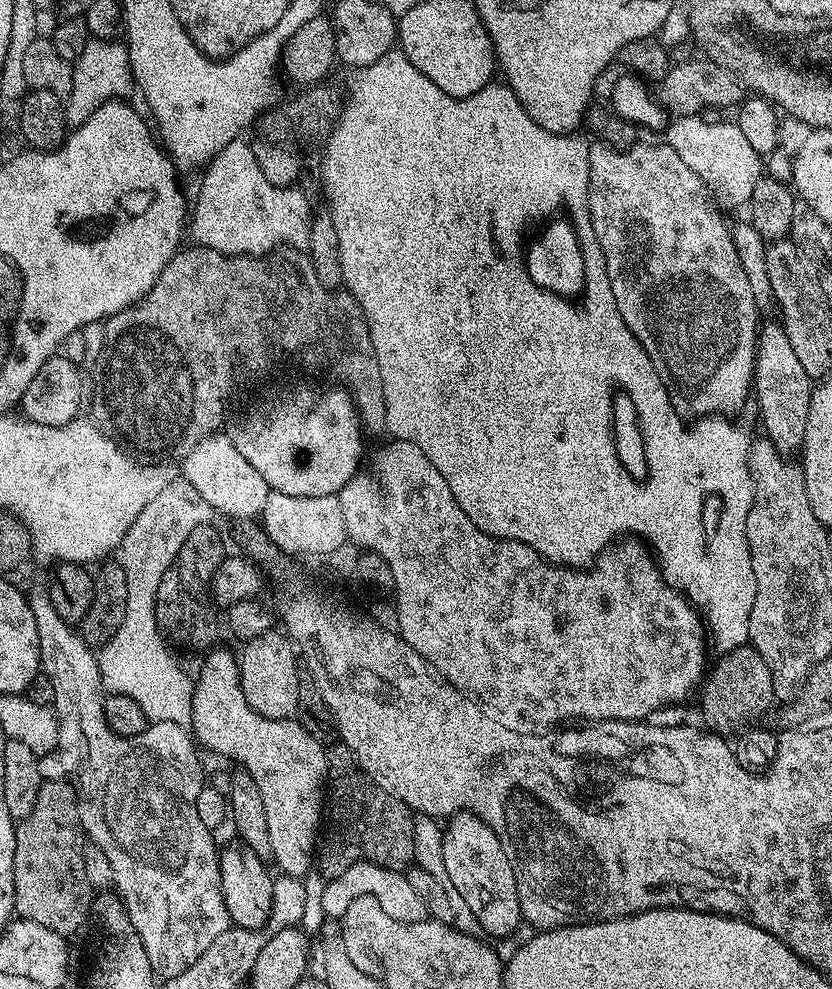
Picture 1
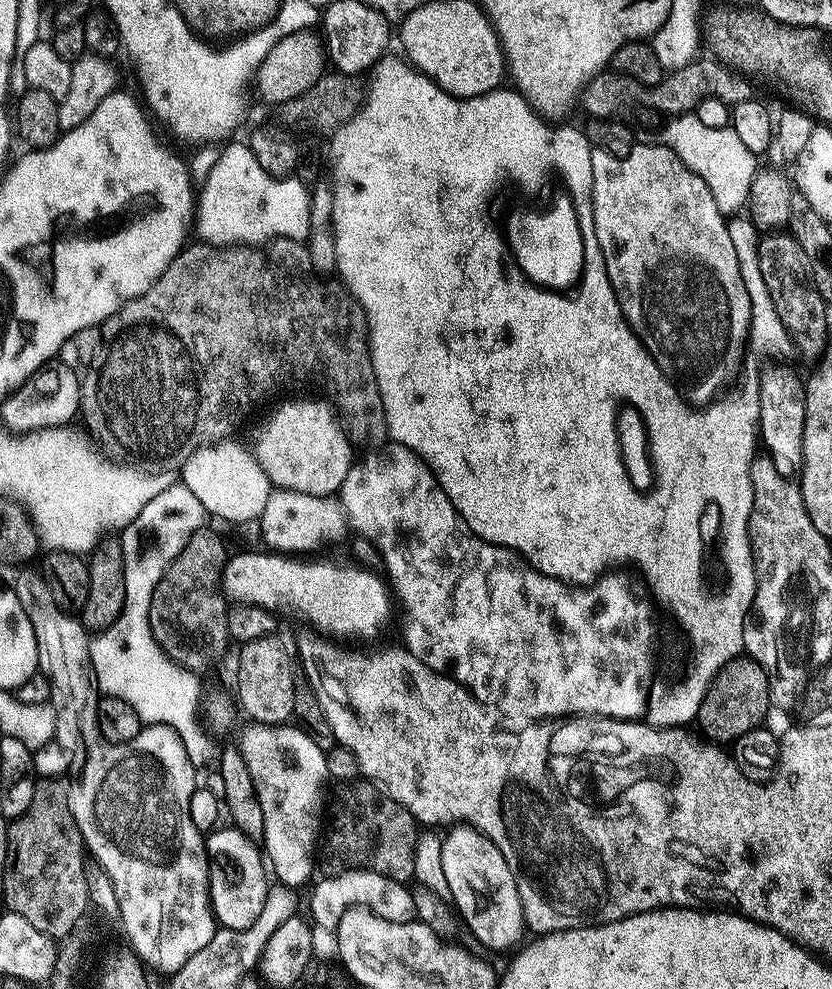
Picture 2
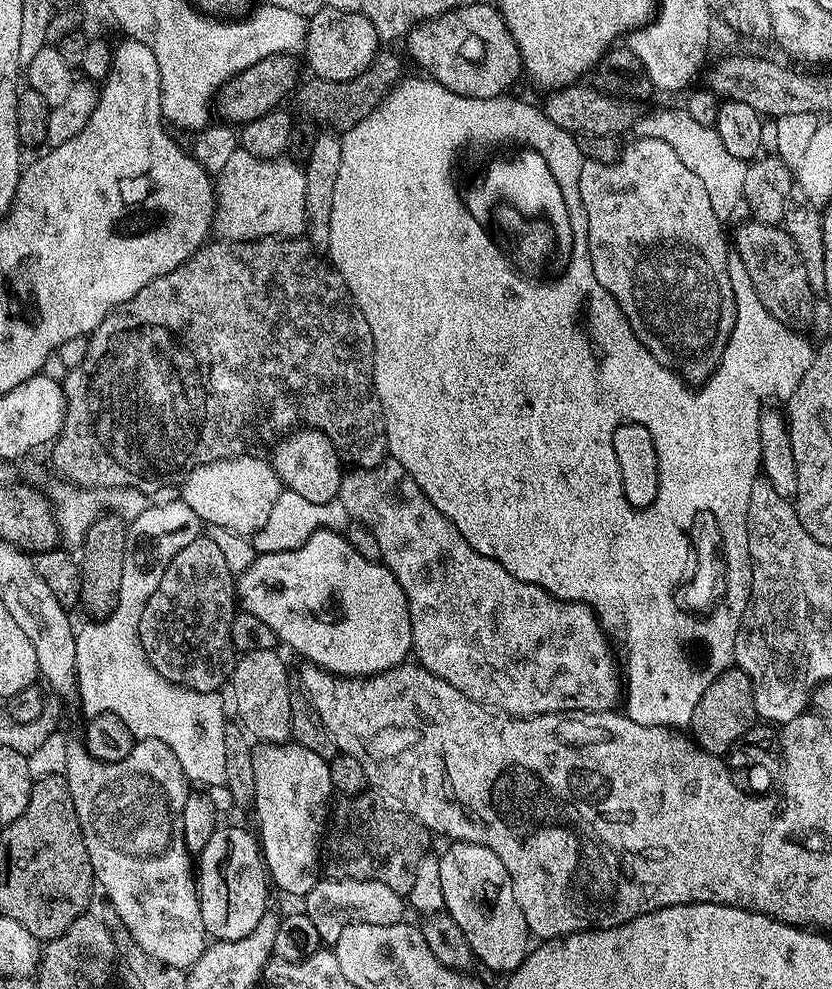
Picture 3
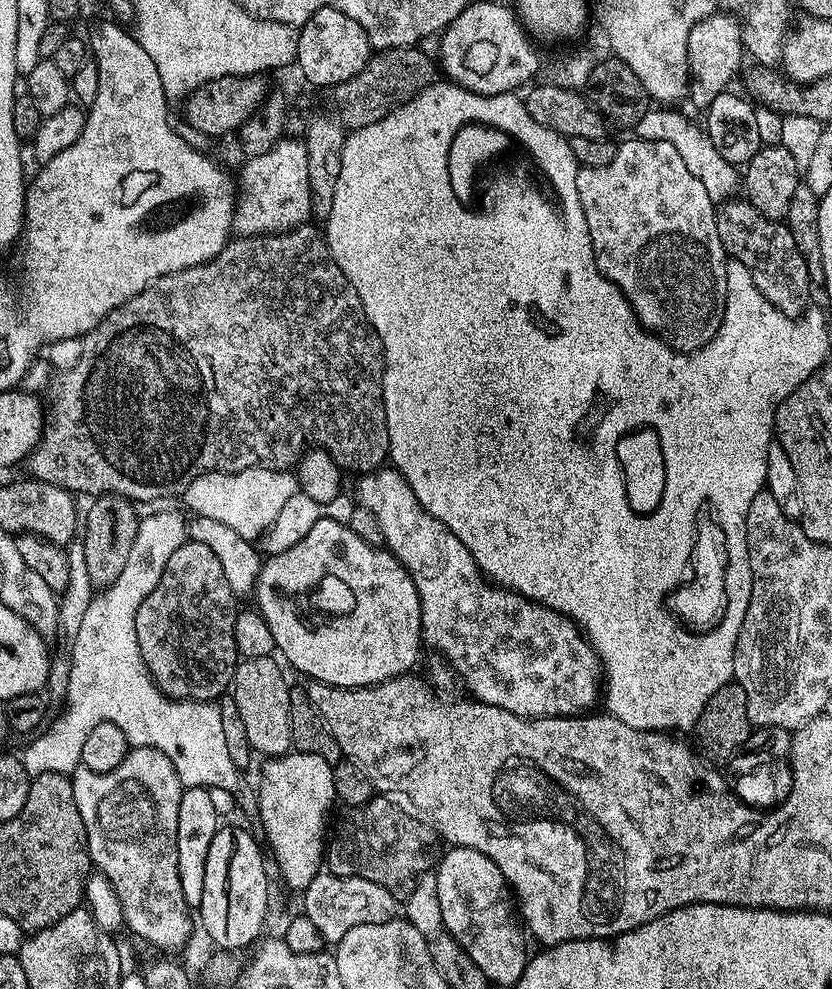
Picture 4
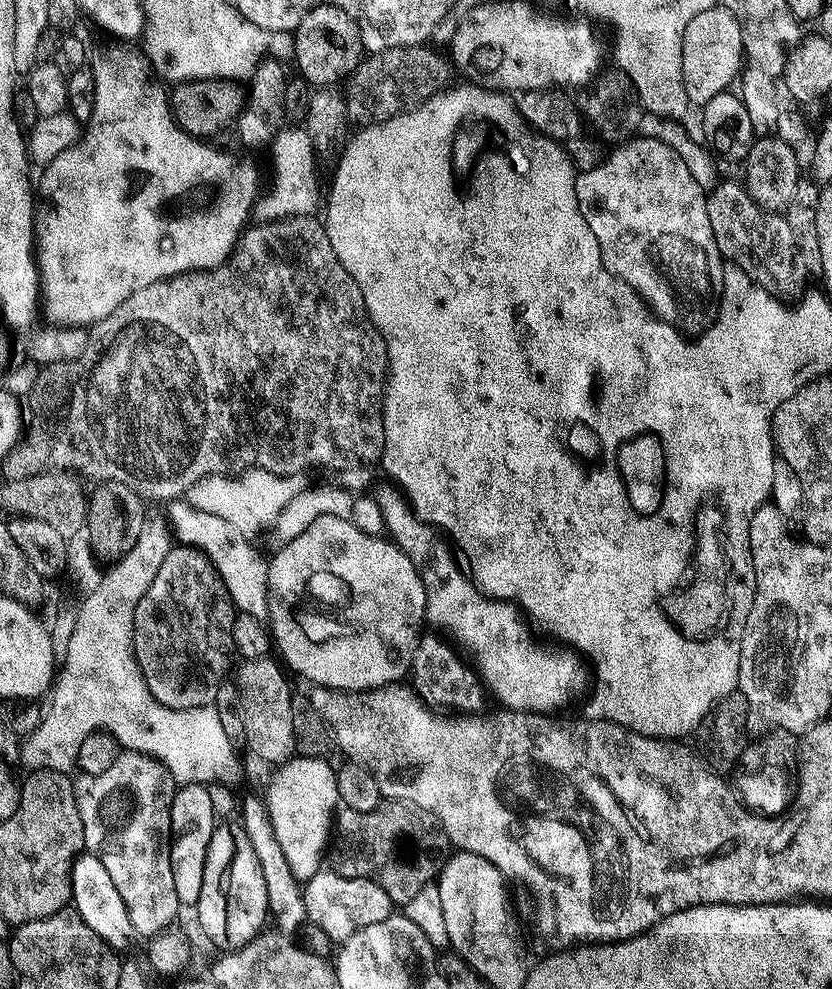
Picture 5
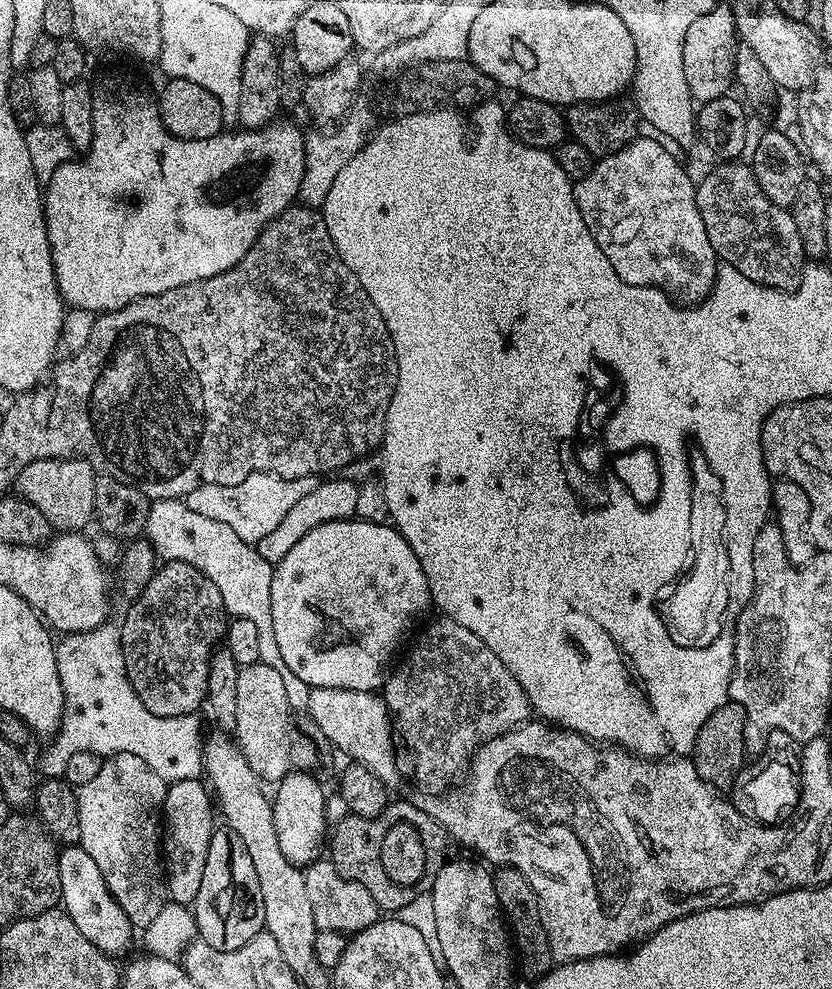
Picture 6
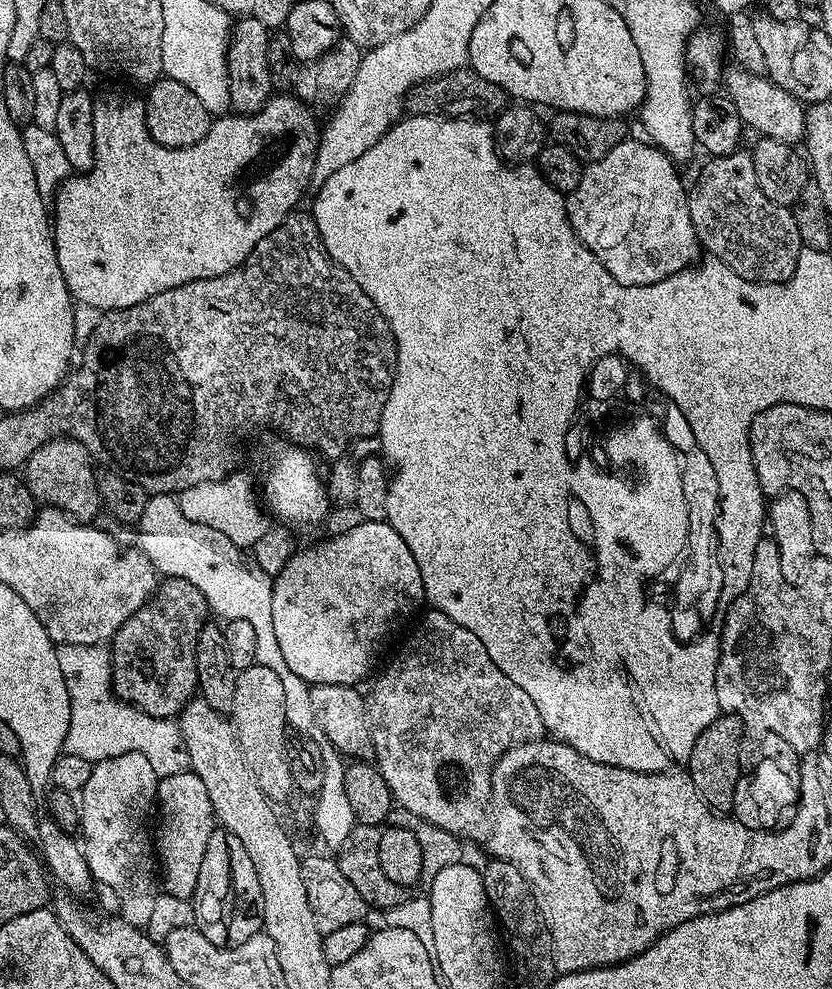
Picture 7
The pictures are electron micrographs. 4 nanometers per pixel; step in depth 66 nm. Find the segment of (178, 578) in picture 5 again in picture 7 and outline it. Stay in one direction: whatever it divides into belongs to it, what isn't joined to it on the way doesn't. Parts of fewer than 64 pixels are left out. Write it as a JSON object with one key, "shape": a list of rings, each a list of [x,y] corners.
{"shape":[[[161,579],[148,602],[112,635],[112,691],[117,699],[151,716],[179,717],[198,692],[196,643],[209,616],[208,602],[197,586],[179,579]]]}

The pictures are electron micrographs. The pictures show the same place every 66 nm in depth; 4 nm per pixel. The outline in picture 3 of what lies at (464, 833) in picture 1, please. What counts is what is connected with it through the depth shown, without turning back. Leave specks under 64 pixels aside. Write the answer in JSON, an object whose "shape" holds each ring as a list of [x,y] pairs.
{"shape":[[[454,840],[447,846],[438,856],[446,913],[461,928],[477,961],[480,959],[492,972],[515,972],[530,951],[530,933],[502,858],[473,840]]]}

